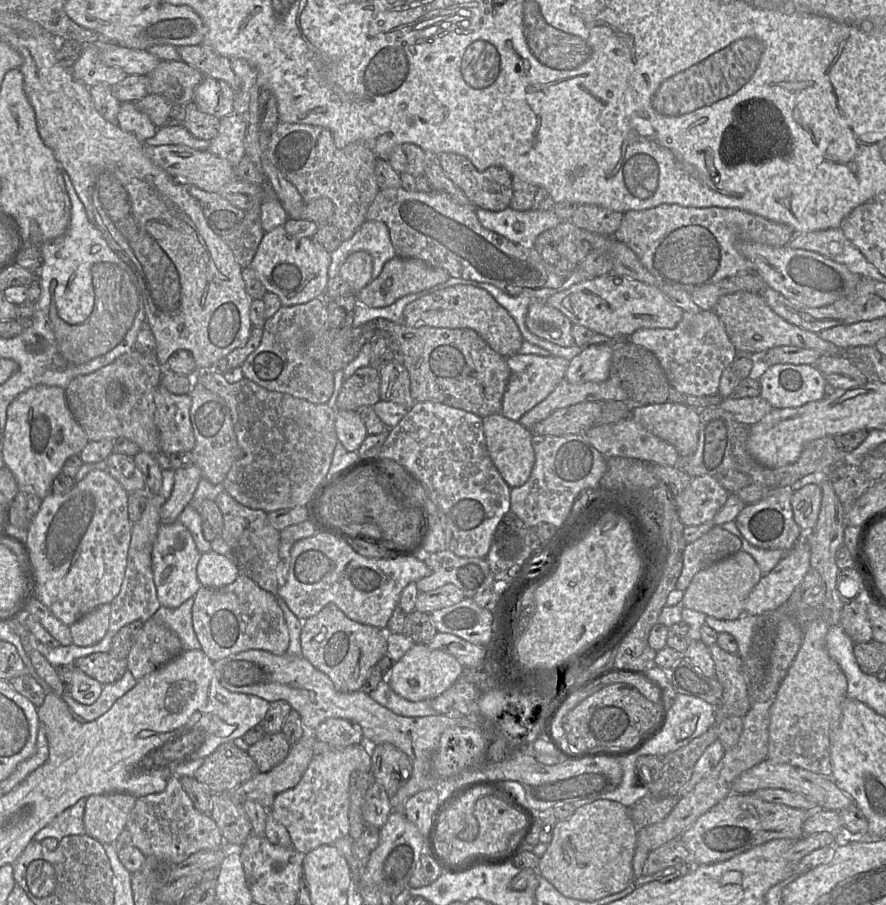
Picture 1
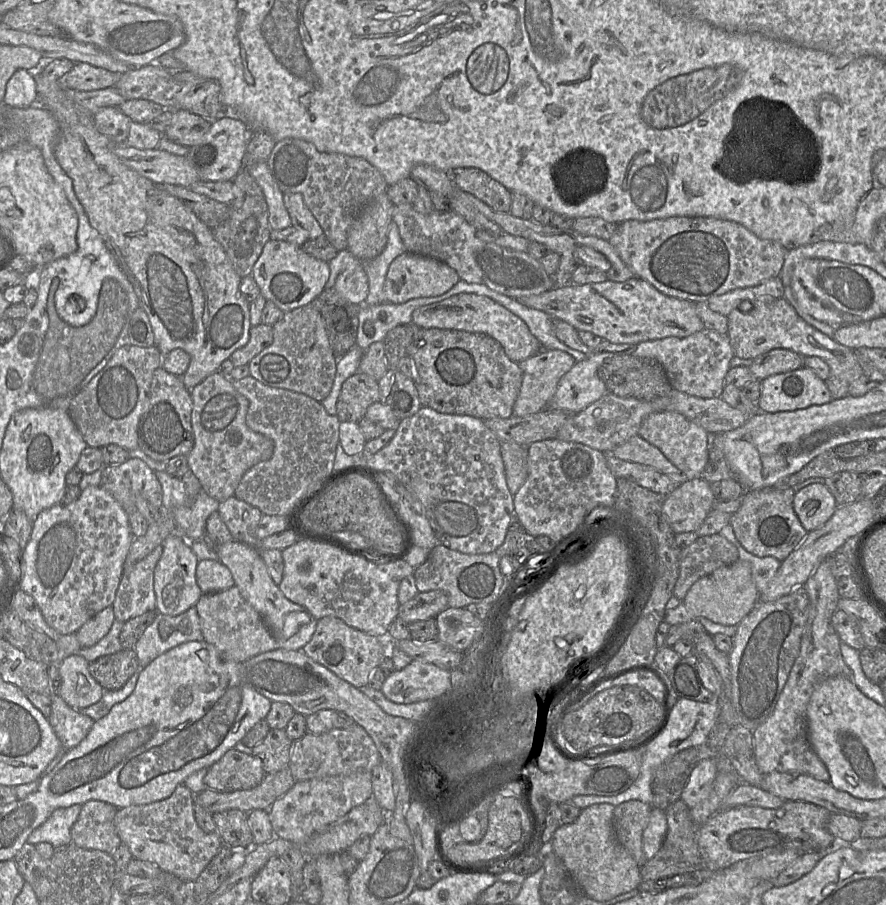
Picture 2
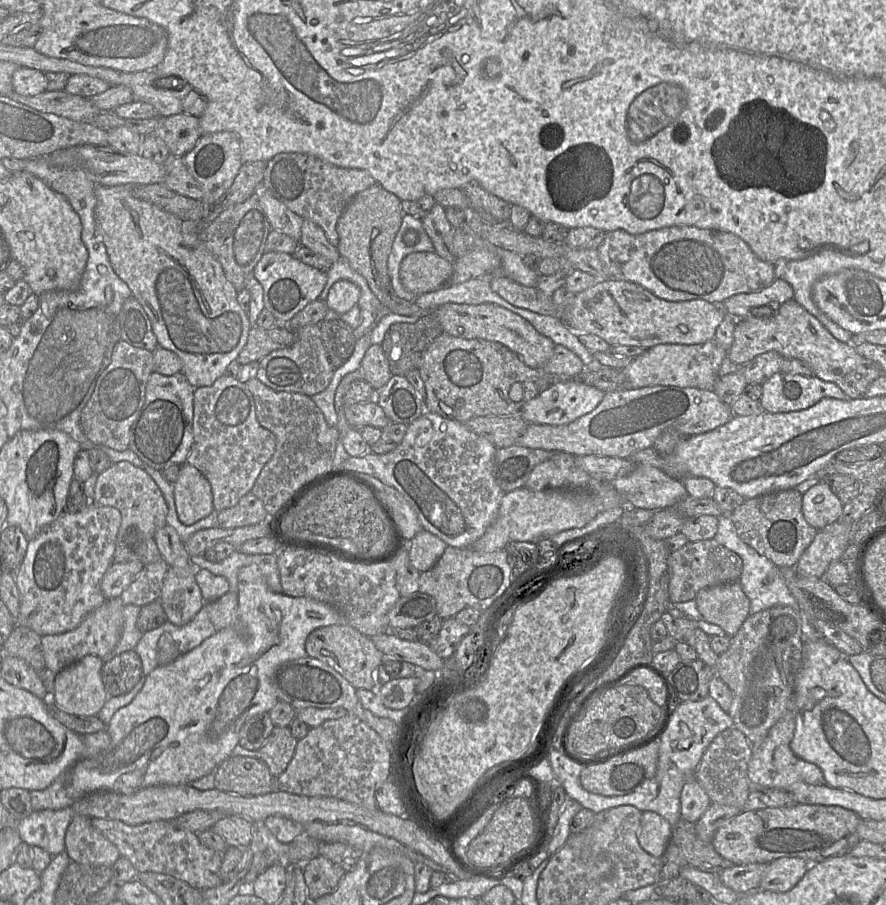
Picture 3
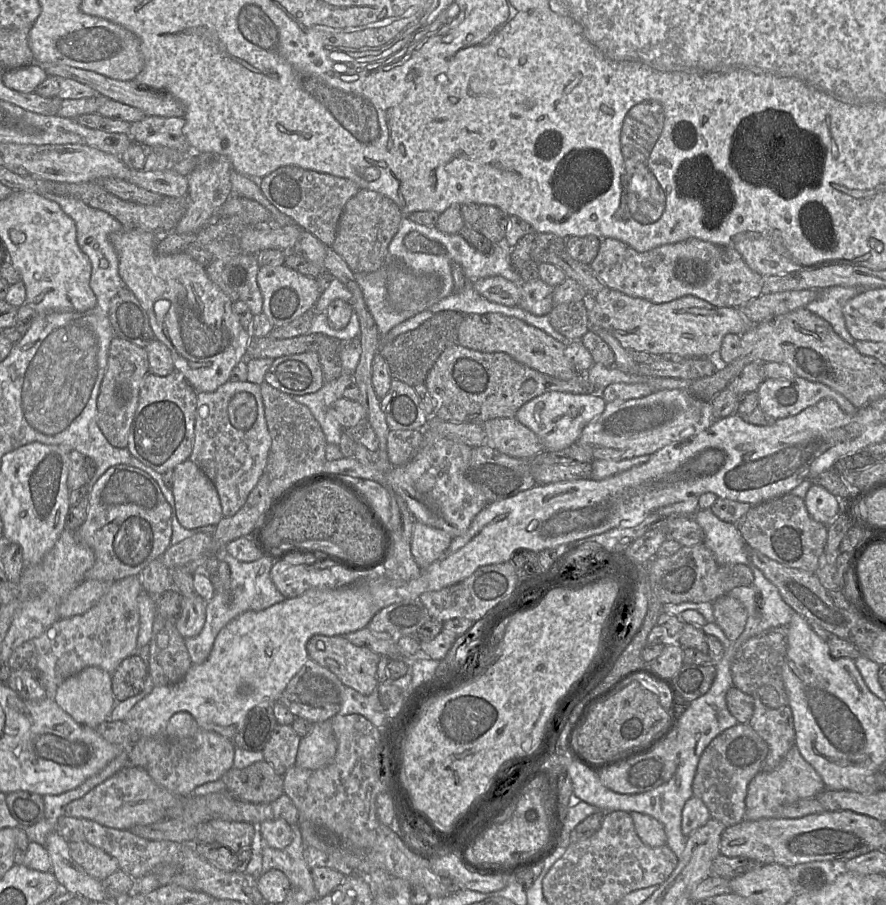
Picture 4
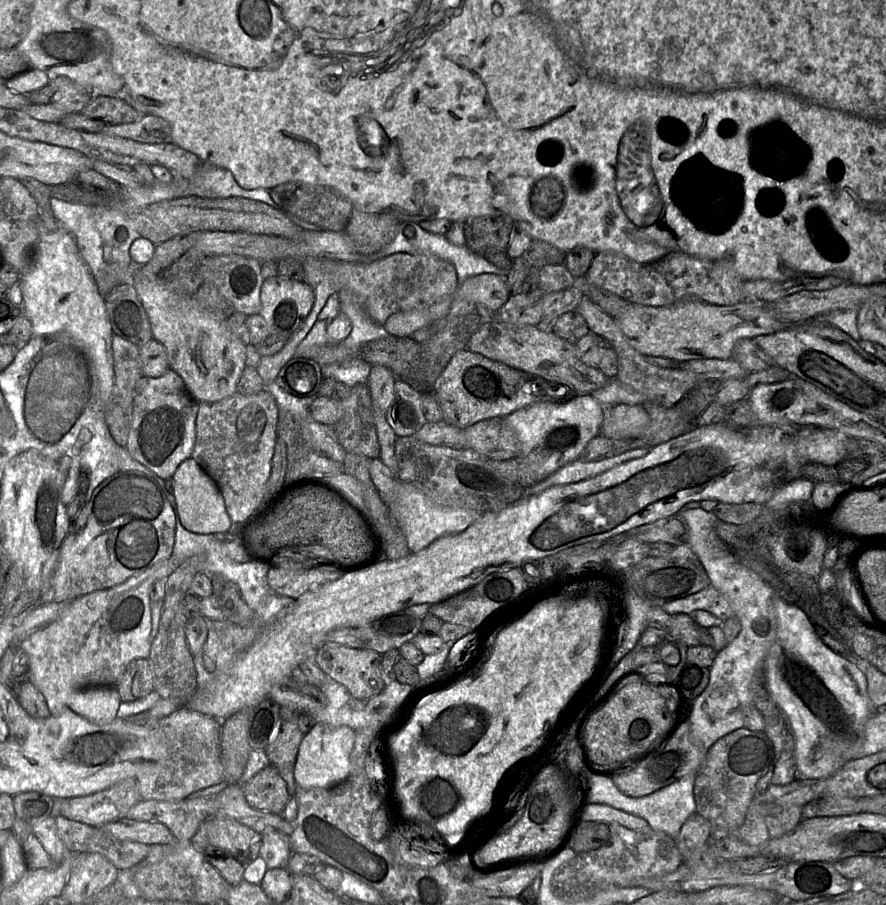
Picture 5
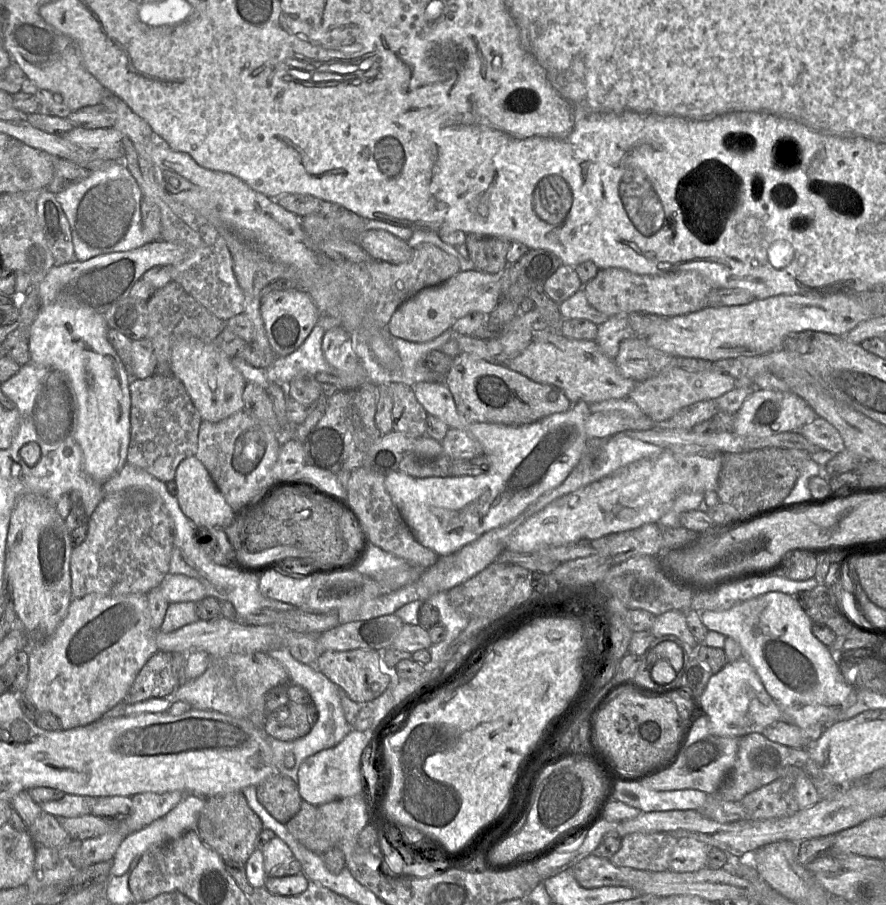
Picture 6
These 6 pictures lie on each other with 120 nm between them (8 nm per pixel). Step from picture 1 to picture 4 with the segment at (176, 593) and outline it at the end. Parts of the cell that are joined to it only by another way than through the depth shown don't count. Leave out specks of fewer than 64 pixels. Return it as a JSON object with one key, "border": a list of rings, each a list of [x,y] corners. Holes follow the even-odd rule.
{"border":[[[198,595],[195,598],[183,596],[181,609],[175,619],[175,626],[184,639],[197,636],[206,620],[206,602]]]}

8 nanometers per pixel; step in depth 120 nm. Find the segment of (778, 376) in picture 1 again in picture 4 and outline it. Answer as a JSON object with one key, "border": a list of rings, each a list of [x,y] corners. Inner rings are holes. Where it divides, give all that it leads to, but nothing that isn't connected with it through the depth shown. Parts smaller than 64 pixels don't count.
{"border":[[[797,376],[791,379],[765,379],[758,387],[757,394],[758,407],[776,420],[795,416],[825,398],[836,401],[849,415],[858,411],[837,391]]]}

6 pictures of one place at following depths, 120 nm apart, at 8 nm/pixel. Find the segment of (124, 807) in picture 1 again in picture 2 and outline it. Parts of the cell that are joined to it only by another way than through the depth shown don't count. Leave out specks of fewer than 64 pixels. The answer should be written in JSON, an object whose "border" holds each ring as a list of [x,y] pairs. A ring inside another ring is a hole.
{"border":[[[99,800],[85,802],[71,828],[72,843],[80,848],[112,855],[121,844],[114,825],[114,817],[120,809]]]}

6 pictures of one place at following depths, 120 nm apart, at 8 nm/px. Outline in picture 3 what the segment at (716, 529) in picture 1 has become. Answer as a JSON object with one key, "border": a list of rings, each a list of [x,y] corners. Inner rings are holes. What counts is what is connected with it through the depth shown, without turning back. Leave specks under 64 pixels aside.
{"border":[[[712,538],[708,540],[688,541],[680,549],[669,555],[668,566],[670,572],[669,601],[677,603],[694,600],[697,593],[703,588],[739,581],[743,561],[738,554]]]}

